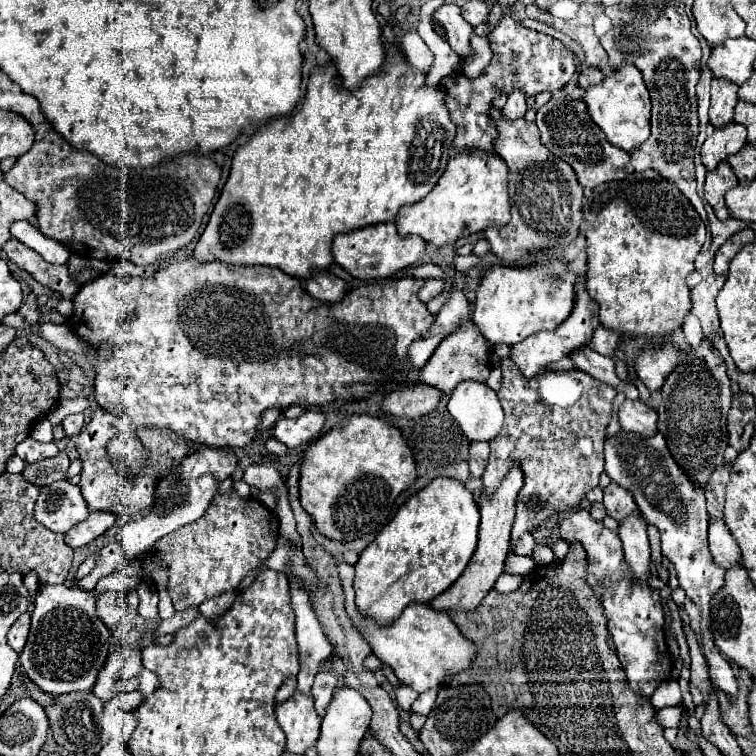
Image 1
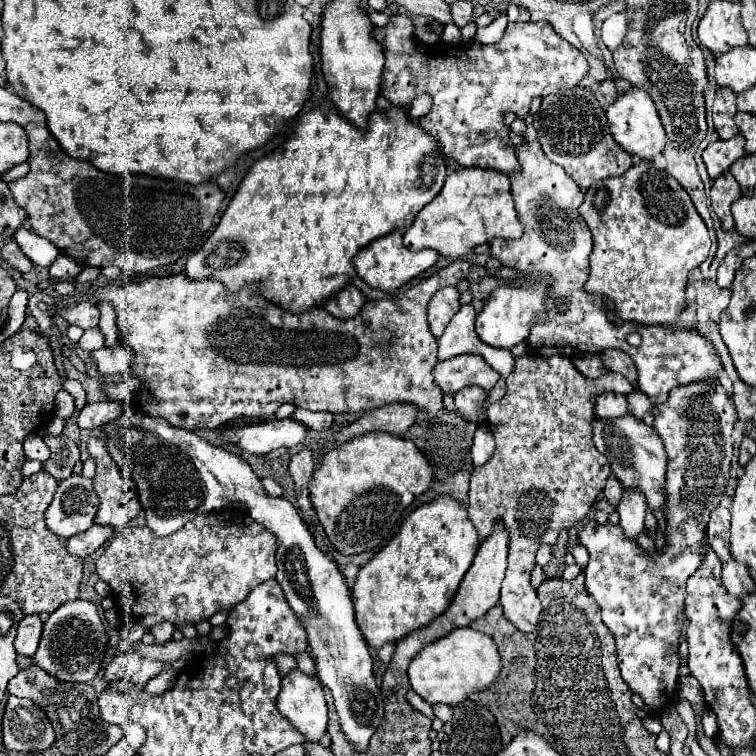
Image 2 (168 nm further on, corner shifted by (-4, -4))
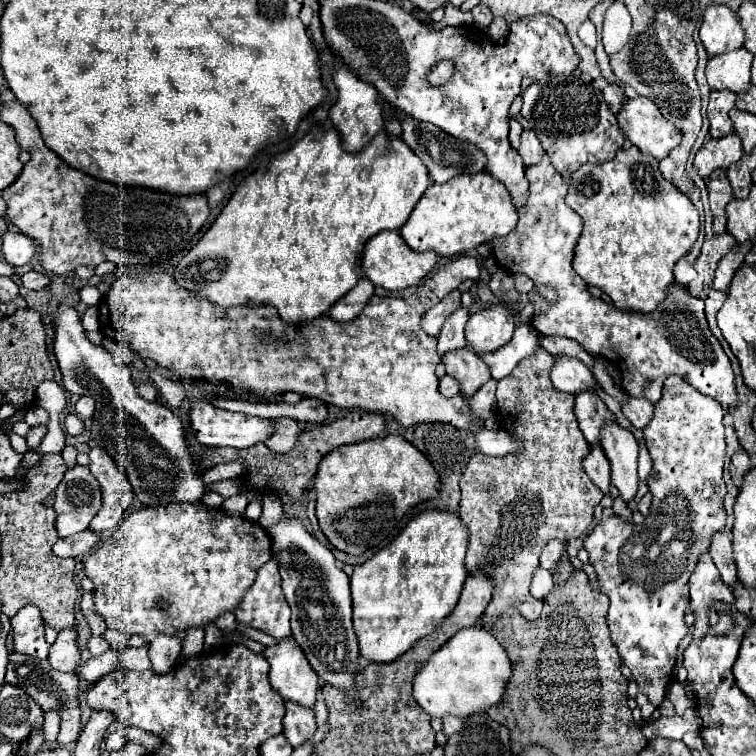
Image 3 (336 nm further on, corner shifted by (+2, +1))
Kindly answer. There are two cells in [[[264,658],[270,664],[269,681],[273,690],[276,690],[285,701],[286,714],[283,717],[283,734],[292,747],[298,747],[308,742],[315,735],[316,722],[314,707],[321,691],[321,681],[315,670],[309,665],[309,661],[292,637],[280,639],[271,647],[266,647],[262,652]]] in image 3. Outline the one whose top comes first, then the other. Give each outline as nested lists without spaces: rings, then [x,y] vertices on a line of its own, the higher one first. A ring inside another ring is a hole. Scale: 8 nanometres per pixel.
[[[292,637],[280,639],[277,644],[266,647],[262,655],[270,664],[268,676],[271,687],[281,695],[283,701],[294,702],[294,705],[303,706],[305,709],[314,709],[321,691],[321,681],[297,642]]]
[[[285,701],[286,714],[283,717],[283,734],[292,747],[298,747],[308,742],[315,735],[316,722],[314,709],[305,709],[294,705],[294,702]]]

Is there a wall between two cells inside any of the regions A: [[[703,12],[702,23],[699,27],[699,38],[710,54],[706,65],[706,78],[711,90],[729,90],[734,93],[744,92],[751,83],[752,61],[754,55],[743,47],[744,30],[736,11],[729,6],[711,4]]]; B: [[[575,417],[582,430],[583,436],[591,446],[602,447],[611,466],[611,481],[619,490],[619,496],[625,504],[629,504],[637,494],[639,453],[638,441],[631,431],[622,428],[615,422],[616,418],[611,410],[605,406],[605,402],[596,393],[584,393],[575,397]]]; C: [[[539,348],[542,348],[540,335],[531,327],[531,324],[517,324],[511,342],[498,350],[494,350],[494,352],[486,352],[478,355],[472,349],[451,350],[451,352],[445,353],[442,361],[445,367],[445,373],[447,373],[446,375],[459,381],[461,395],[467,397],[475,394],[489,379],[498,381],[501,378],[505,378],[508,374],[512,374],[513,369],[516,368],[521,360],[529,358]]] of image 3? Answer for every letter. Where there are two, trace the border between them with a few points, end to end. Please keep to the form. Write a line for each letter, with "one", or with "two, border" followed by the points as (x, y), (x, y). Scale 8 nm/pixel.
A: two, border (742, 47), (726, 51), (710, 55)
B: two, border (614, 422), (609, 422), (601, 429), (600, 442), (602, 446)
C: two, border (480, 355), (480, 359), (489, 368), (492, 378)

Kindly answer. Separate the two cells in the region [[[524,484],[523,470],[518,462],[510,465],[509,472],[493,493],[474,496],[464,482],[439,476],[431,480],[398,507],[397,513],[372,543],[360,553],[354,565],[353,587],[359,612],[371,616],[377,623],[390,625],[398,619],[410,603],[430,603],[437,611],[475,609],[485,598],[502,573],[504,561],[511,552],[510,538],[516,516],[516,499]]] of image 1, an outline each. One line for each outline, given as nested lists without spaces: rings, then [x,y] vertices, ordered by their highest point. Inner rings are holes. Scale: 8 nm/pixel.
[[[518,462],[510,465],[509,472],[493,493],[482,492],[476,498],[480,512],[480,527],[478,530],[478,542],[475,552],[469,560],[469,564],[461,573],[461,576],[452,583],[446,591],[431,600],[431,607],[437,611],[475,609],[485,598],[502,573],[504,573],[504,561],[511,552],[510,538],[512,525],[516,516],[516,499],[524,484],[523,470]]]
[[[439,476],[431,480],[398,507],[397,513],[372,543],[360,553],[354,565],[353,587],[355,604],[359,612],[371,616],[377,623],[390,625],[398,619],[410,603],[430,603],[452,585],[469,564],[478,542],[480,512],[476,496],[464,482],[451,477]]]

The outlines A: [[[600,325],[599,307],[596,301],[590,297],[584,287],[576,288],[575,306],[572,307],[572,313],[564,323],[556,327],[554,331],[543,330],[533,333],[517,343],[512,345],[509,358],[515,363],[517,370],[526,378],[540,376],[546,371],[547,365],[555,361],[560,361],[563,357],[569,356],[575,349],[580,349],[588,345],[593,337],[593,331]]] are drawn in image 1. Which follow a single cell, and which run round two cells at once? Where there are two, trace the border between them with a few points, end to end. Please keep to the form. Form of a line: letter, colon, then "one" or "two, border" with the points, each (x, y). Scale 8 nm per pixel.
A: one

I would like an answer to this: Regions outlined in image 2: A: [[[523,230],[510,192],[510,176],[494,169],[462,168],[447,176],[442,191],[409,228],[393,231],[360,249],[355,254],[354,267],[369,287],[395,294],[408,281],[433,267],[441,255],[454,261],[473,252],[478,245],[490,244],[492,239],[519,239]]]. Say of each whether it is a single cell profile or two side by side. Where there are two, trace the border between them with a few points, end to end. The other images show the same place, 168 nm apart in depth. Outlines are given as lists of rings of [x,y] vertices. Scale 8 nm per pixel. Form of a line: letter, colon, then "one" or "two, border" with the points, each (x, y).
A: two, border (403, 231), (401, 234), (402, 242), (410, 250), (432, 248), (440, 255)

